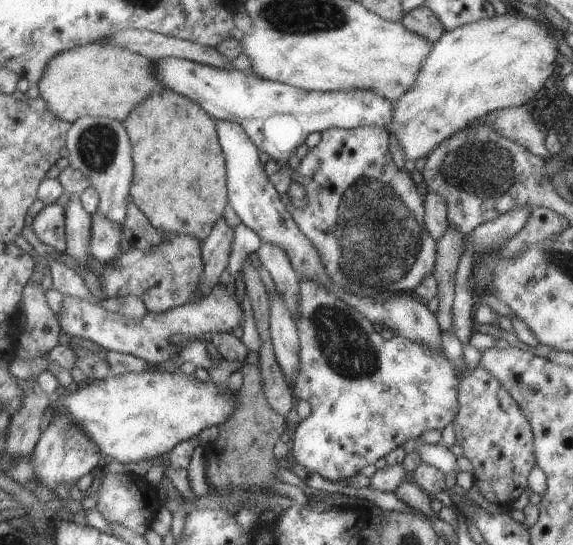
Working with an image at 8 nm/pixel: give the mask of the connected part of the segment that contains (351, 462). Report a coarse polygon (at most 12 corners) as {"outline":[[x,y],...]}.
{"outline":[[298,281],[310,405],[287,464],[357,475],[408,440],[444,477],[458,413],[441,351]]}

